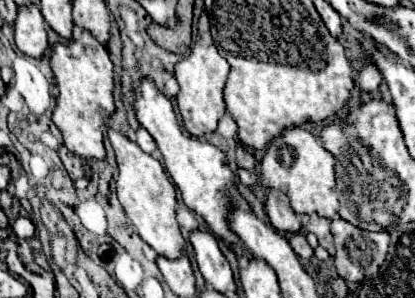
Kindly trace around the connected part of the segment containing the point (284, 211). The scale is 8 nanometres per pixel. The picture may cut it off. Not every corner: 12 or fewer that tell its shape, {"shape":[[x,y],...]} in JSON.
{"shape":[[268,192],[266,214],[280,232],[302,232],[286,194]]}

